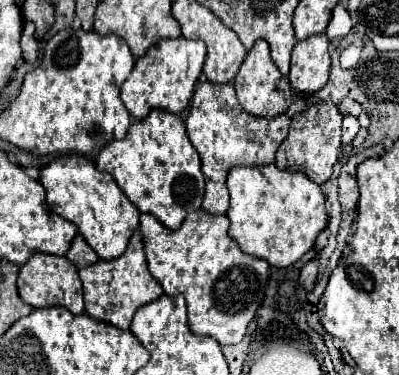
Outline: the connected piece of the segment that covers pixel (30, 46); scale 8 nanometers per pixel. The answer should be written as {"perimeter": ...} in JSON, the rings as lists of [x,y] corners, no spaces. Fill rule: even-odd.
{"perimeter":[[[25,22],[23,36],[21,36],[21,48],[23,48],[23,60],[35,62],[37,60],[37,40],[35,40],[35,26],[31,22]]]}

